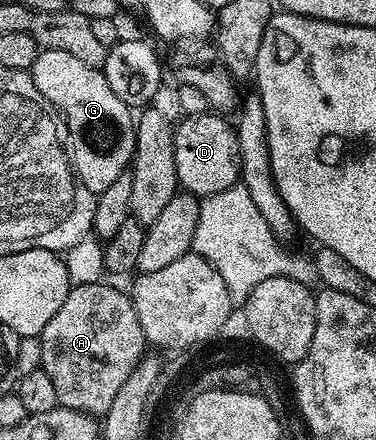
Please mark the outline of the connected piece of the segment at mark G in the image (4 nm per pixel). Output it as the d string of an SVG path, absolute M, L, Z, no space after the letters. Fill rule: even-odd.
M40 49L29 73L44 100L63 113L66 133L67 130L71 133L69 161L79 185L90 194L103 194L130 161L137 125L132 107L125 105L109 88L102 69L73 60L69 52Z

